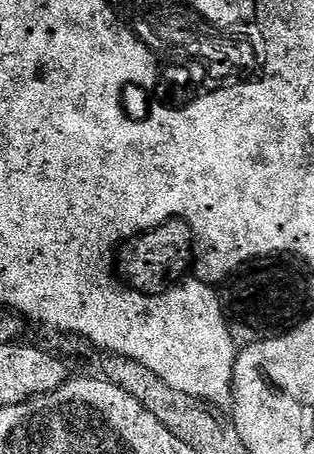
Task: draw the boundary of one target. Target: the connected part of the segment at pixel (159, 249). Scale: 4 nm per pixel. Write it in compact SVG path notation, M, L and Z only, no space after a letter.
M179 220L165 222L162 226L128 237L117 250L118 277L138 294L161 294L182 279L179 277L186 272L187 261L191 258L190 245L192 243L189 241L188 231Z

